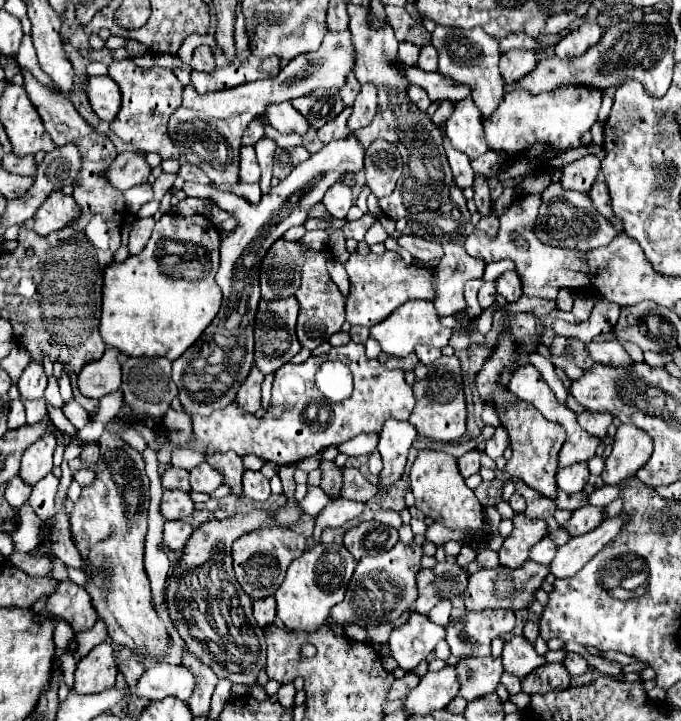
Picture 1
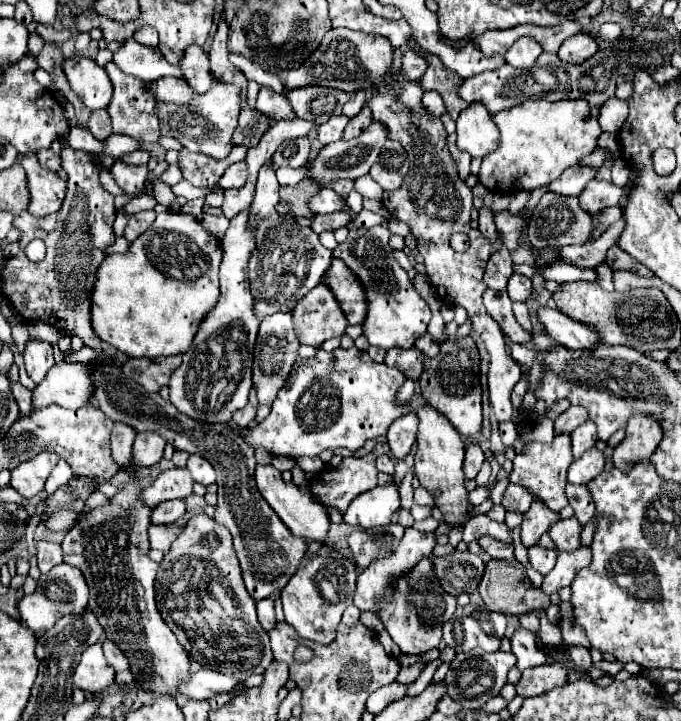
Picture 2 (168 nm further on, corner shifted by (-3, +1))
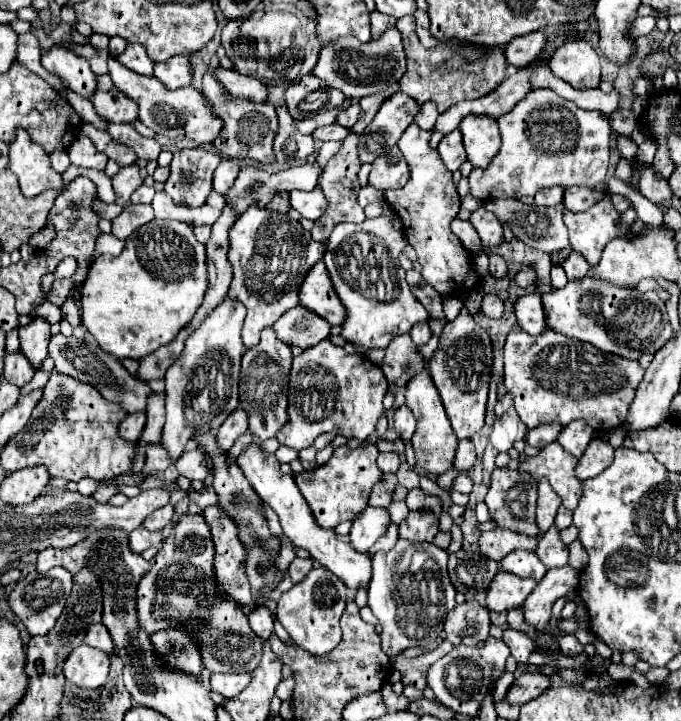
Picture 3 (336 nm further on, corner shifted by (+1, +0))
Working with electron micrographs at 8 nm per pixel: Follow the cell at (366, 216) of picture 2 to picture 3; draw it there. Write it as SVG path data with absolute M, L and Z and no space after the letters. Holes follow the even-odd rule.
M350 132L344 142L342 142L342 148L328 160L324 172L322 172L322 178L320 178L320 186L326 194L326 200L328 200L328 208L326 212L320 216L320 220L314 222L314 228L312 228L312 238L314 240L328 240L332 228L340 222L350 222L352 224L360 224L366 220L363 208L358 204L356 200L356 194L360 190L358 186L358 180L356 180L356 174L358 174L358 168L360 168L360 162L358 162L358 156L356 156L356 150L346 150L346 142L358 142L358 134Z

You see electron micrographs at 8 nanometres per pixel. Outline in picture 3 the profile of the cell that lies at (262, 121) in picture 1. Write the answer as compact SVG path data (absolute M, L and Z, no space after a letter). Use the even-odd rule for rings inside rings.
M204 148L176 150L164 188L166 194L170 194L176 204L190 208L202 206L212 190L212 174L220 162L220 154Z

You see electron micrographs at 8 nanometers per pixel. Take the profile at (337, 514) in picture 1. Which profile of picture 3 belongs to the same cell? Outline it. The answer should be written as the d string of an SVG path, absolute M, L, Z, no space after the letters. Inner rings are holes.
M294 558L294 562L288 566L288 574L290 574L290 580L294 584L300 582L310 570L312 570L312 560L310 558Z

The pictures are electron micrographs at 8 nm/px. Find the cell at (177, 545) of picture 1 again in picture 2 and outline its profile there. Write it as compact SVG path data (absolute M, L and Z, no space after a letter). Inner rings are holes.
M172 523L172 525L150 525L148 527L148 541L152 549L160 549L160 551L168 551L172 541L176 539L176 535L180 535L180 525Z

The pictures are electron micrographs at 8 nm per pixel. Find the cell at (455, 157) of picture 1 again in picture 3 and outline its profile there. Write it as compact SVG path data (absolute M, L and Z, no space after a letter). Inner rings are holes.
M452 130L450 134L446 134L442 138L442 142L438 144L438 152L442 156L444 166L450 172L456 172L460 168L460 164L464 164L466 156L464 156L464 146L462 146L462 136L458 130Z

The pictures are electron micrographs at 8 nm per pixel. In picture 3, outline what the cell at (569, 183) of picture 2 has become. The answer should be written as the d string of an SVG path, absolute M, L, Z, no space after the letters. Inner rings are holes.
M556 186L556 188L546 188L546 190L536 192L534 202L536 202L538 206L554 206L554 204L560 204L560 202L562 202L562 196L564 196L564 188L560 188L560 186Z

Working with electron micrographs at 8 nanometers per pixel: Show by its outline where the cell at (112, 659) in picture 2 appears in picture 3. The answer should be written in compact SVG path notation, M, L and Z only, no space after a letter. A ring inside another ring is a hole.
M102 622L88 628L84 642L86 642L88 646L92 646L92 648L98 648L98 650L106 652L106 654L112 654L112 650L114 650L112 638L110 638L110 634L108 634L108 630L104 628Z

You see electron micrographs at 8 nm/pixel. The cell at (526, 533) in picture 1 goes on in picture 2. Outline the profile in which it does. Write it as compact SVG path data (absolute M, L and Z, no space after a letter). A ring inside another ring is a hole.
M534 501L530 505L530 509L524 513L524 521L522 521L522 543L526 547L532 547L538 543L538 539L548 531L548 527L552 523L556 523L560 519L560 515L552 509L546 507L546 503L542 501Z

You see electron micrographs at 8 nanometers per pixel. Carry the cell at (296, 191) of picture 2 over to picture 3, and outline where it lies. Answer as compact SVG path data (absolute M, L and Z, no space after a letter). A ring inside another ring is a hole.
M282 192L282 194L276 194L268 204L266 204L268 210L274 210L274 212L282 212L286 214L292 206L288 204L288 192Z

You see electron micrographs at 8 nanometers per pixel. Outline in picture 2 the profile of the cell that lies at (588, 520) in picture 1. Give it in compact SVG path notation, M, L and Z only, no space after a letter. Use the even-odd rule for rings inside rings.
M570 517L570 519L560 519L552 523L552 527L548 529L548 535L552 537L558 551L576 551L580 547L580 531L582 527L578 519Z

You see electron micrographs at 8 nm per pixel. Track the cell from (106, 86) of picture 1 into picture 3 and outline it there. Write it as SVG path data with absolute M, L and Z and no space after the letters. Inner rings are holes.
M54 46L52 50L44 52L42 66L56 74L64 86L86 100L90 100L92 92L96 92L96 74L92 72L90 64L64 46Z

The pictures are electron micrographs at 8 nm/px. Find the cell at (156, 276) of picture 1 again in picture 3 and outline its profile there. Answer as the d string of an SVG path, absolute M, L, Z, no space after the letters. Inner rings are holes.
M152 220L140 226L126 240L120 256L98 256L88 272L86 282L80 288L82 326L96 338L102 350L116 358L144 358L156 352L160 346L170 344L178 332L192 322L192 314L198 312L204 292L208 288L208 264L204 264L204 244L200 244L186 222L178 220Z

